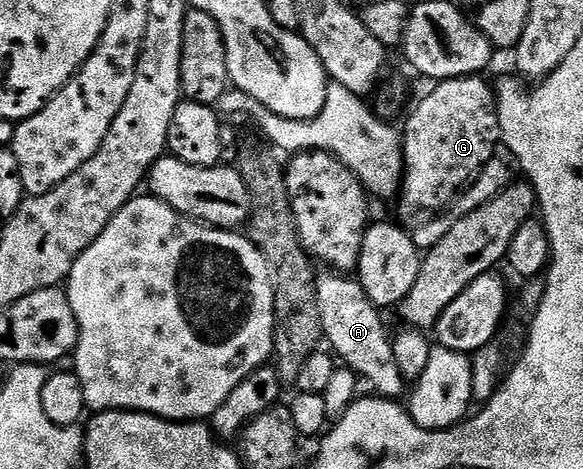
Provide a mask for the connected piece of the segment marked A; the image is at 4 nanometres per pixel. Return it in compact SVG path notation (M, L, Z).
M337 272L324 273L316 277L315 288L323 335L329 348L348 369L356 371L358 377L368 378L376 395L400 399L407 382L395 363L392 339L385 330L380 309L367 296L360 281Z

